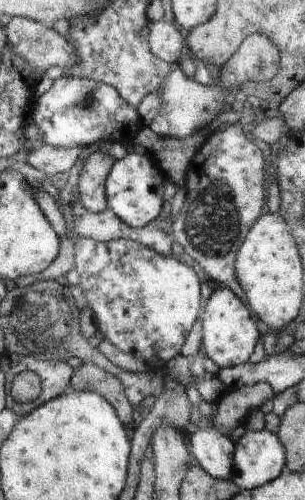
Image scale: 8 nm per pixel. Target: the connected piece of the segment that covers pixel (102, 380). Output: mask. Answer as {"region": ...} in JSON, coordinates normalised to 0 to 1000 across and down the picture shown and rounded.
{"region":[[[275,726],[246,740],[243,762],[236,762],[243,782],[289,784],[315,782],[341,790],[341,798],[367,808],[390,836],[420,850],[433,842],[433,814],[407,790],[407,774],[393,770],[393,760],[367,746],[334,738],[311,726]]]}

